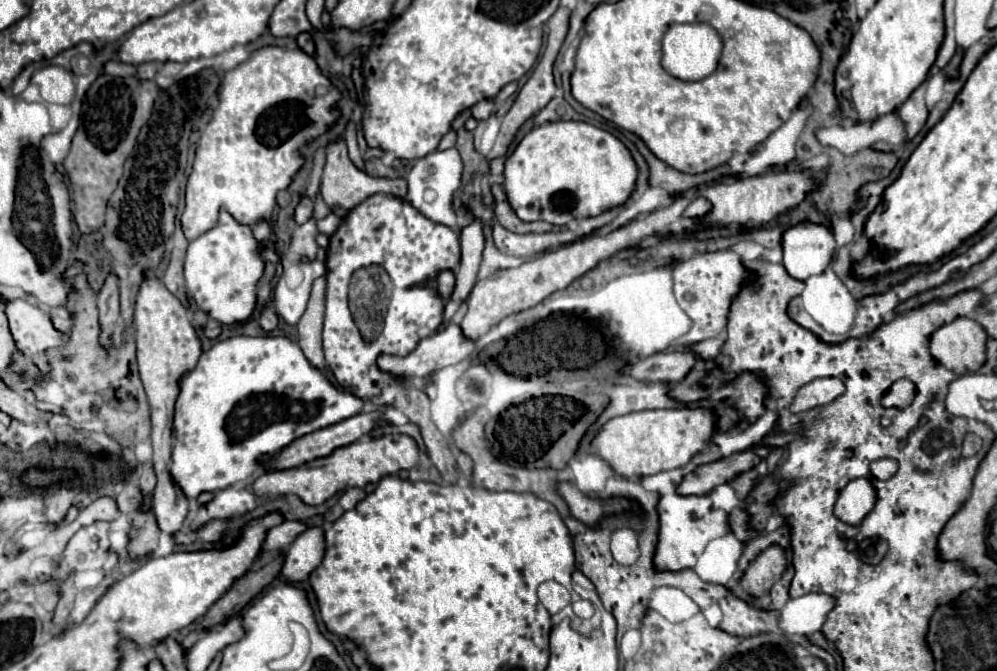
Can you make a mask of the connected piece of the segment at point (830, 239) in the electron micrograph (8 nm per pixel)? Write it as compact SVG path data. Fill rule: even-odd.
M800 222L782 236L784 268L796 280L808 280L828 268L836 250L836 240L828 226Z

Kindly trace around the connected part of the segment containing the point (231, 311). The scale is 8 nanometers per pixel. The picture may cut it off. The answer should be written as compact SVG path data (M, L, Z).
M228 212L220 214L218 224L188 244L184 262L186 288L198 308L206 310L212 320L222 324L244 322L250 318L256 304L256 282L262 276L264 262L258 252L258 242L248 226L238 224Z

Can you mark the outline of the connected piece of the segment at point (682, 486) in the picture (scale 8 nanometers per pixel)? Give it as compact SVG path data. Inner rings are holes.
M750 450L734 454L732 458L726 458L726 460L702 464L694 472L682 478L676 492L678 494L708 494L714 486L732 480L736 474L750 470L756 464L758 464L758 458Z

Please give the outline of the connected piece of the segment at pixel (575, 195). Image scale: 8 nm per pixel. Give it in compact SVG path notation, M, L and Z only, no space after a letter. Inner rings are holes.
M548 122L532 128L504 164L504 192L524 222L544 220L562 226L562 212L574 218L596 216L626 202L636 182L636 164L610 132L586 122Z

